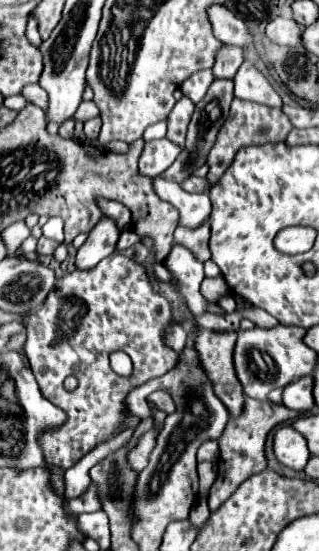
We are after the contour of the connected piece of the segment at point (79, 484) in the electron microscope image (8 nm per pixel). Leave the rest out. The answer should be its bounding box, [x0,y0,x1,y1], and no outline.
[64,431,132,499]

